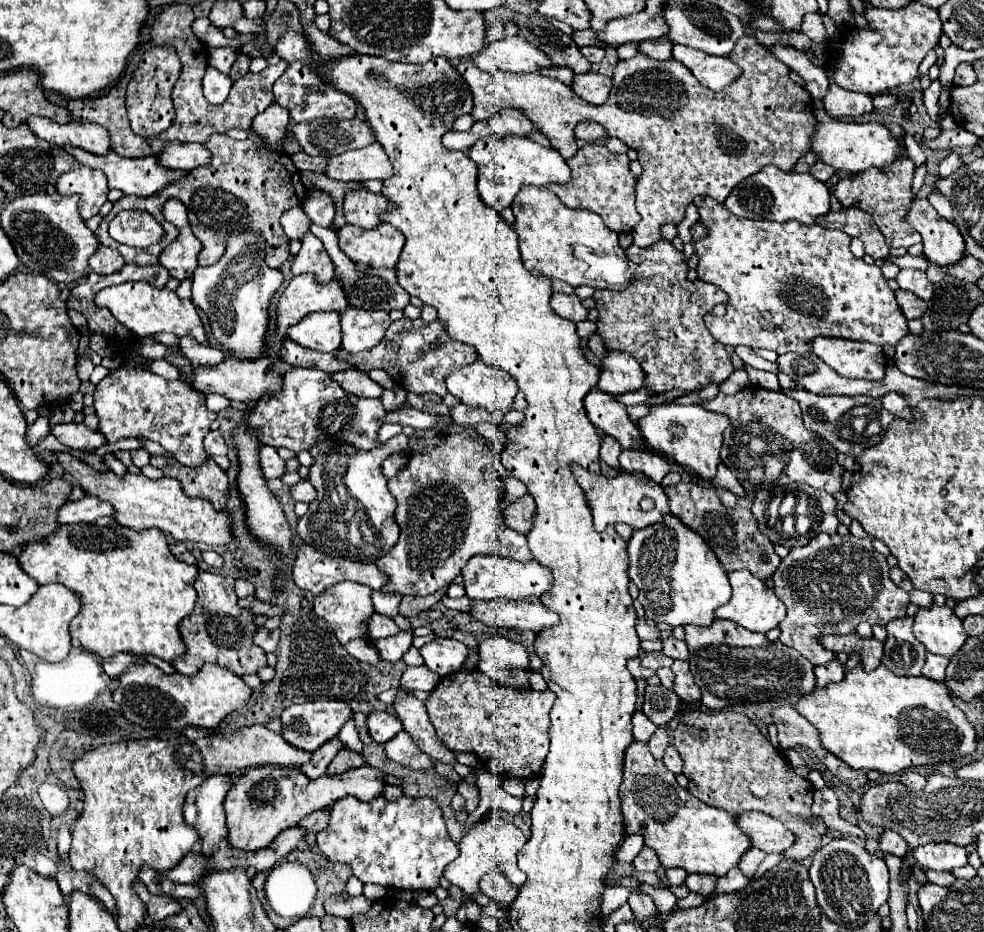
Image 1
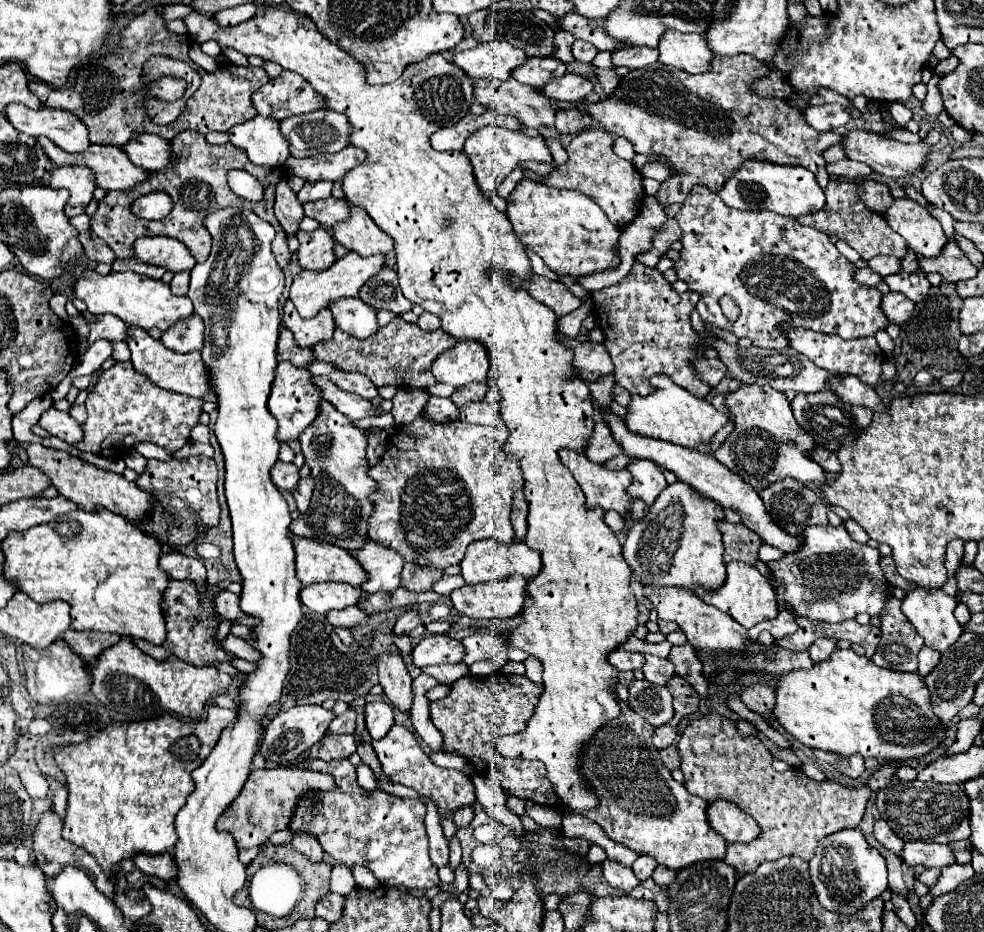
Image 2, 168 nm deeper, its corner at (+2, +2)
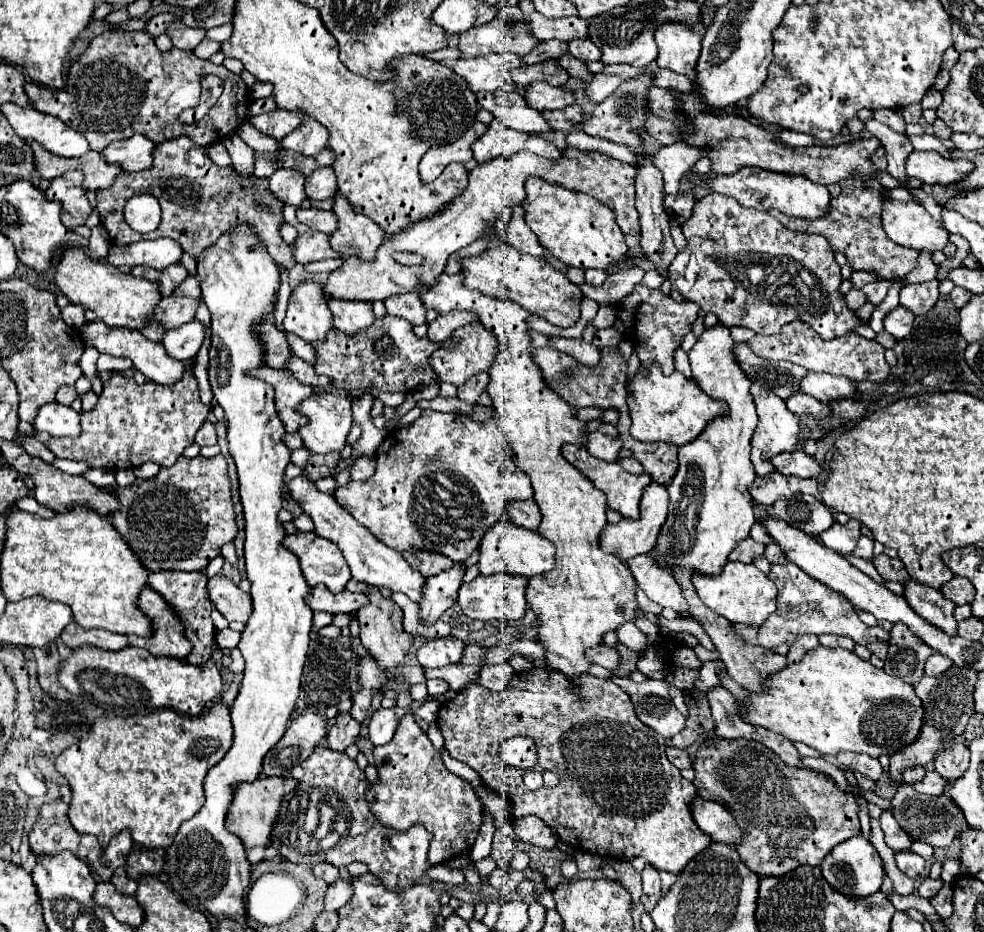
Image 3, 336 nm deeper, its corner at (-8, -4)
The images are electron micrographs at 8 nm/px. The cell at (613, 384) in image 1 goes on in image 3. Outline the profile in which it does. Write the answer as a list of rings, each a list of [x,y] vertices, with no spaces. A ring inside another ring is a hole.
[[[548,336],[550,346],[556,350],[562,350],[574,358],[578,358],[578,362],[586,364],[586,366],[596,366],[598,364],[598,348],[594,348],[592,344],[584,342],[584,340],[576,340],[576,338],[562,338],[562,336]]]

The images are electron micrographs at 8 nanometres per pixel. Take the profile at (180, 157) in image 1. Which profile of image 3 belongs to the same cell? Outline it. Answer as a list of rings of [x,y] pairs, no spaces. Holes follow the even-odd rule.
[[[134,134],[134,138],[116,140],[106,150],[102,150],[102,156],[110,164],[122,166],[124,172],[140,172],[152,166],[152,150],[154,142],[148,138],[142,138],[142,134]]]

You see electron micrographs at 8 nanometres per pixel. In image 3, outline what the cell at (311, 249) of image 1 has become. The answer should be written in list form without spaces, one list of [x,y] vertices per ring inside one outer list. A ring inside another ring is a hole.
[[[314,230],[300,234],[292,244],[294,260],[300,264],[308,264],[308,262],[324,260],[324,258],[340,258],[340,254],[330,248],[328,240],[330,240],[328,234],[314,232]]]

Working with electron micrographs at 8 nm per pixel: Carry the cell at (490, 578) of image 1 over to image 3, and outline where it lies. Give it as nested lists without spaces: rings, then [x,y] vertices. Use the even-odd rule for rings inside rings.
[[[510,516],[502,518],[500,522],[496,522],[490,530],[486,530],[482,542],[480,542],[480,574],[488,576],[488,574],[518,574],[518,576],[536,576],[536,574],[544,574],[548,570],[554,568],[554,546],[550,540],[538,536],[536,532],[516,526]]]

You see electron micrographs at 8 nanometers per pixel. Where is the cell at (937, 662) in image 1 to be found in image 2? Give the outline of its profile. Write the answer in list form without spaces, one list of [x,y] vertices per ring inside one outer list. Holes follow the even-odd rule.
[[[924,646],[924,648],[920,650],[920,654],[918,654],[918,674],[920,674],[920,676],[930,674],[930,672],[934,670],[934,666],[938,664],[938,660],[940,660],[940,652]]]

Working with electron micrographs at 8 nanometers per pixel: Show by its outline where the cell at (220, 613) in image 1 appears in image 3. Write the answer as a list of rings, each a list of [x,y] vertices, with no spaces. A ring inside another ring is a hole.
[[[144,586],[138,594],[138,606],[152,622],[152,636],[128,636],[128,642],[132,646],[142,646],[154,656],[172,656],[178,660],[190,654],[192,646],[186,642],[186,638],[182,638],[182,624],[178,624],[178,616],[168,610],[170,606],[166,606],[164,598],[150,590],[150,586]]]

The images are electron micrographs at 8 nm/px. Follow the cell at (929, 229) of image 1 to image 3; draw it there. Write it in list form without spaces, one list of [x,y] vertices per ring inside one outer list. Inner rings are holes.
[[[884,202],[882,228],[890,240],[914,250],[936,252],[948,242],[948,232],[916,202]]]

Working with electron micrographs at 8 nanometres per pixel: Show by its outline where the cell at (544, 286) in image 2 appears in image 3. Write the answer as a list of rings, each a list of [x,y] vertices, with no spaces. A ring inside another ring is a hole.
[[[504,242],[484,250],[478,256],[462,258],[460,266],[462,266],[464,282],[468,288],[478,290],[492,298],[512,300],[520,308],[530,310],[532,314],[538,314],[540,318],[544,318],[546,322],[558,328],[570,328],[580,318],[580,302],[582,302],[580,288],[572,284],[564,272],[550,266],[546,258],[522,254],[514,250],[508,242]]]

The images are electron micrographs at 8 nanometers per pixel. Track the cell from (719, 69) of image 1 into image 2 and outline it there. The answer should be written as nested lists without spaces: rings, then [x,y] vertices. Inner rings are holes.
[[[666,32],[658,46],[660,62],[690,74],[704,74],[712,68],[712,50],[700,34]]]

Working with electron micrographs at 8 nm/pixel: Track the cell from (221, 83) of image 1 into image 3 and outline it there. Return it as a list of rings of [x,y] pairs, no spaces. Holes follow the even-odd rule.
[[[174,20],[170,22],[170,26],[166,28],[166,36],[172,40],[172,44],[176,48],[182,48],[182,50],[194,50],[200,40],[204,38],[204,32],[206,30],[194,30],[194,28],[188,28],[186,24],[182,24],[182,20]]]

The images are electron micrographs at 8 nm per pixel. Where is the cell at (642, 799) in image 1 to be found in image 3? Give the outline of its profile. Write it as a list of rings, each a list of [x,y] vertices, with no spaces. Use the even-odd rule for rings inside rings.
[[[544,666],[514,674],[504,692],[492,692],[476,682],[468,682],[462,690],[458,690],[456,698],[440,704],[436,724],[444,736],[444,748],[448,748],[450,756],[476,770],[486,788],[512,800],[514,818],[522,818],[526,814],[538,816],[554,830],[560,842],[574,850],[600,854],[606,860],[632,860],[640,856],[656,870],[680,874],[686,862],[712,842],[712,838],[698,830],[696,822],[690,818],[688,802],[696,796],[694,784],[682,778],[680,770],[672,766],[664,754],[666,740],[636,718],[630,696],[612,680],[596,678],[592,674],[568,678],[558,670]],[[514,736],[534,740],[538,754],[534,770],[550,770],[558,774],[558,786],[534,792],[526,790],[522,784],[524,770],[508,766],[500,758],[502,742]]]

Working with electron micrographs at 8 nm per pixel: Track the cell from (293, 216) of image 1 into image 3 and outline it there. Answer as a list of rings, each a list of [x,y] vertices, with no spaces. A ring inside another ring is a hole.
[[[278,168],[270,176],[270,190],[274,196],[278,196],[282,202],[292,204],[300,208],[302,200],[306,198],[304,194],[304,174],[296,168]]]

